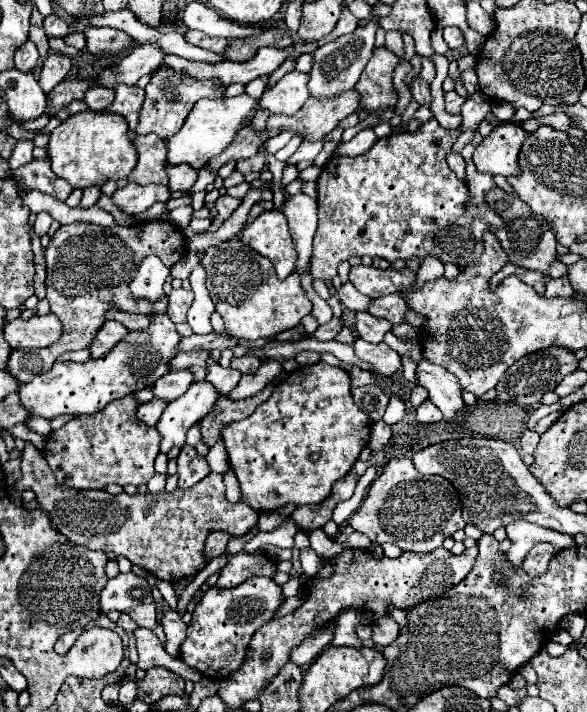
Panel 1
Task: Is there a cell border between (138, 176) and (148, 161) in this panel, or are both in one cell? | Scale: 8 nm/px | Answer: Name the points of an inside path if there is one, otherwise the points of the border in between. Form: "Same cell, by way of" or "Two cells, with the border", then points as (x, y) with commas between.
Same cell, by way of (141, 168)

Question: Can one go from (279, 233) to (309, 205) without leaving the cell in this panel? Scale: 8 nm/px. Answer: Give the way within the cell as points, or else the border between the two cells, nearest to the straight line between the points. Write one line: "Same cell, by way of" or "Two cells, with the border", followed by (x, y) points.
Two cells, with the border (276, 209), (286, 216), (290, 232), (294, 237), (294, 242), (298, 249), (297, 271)

